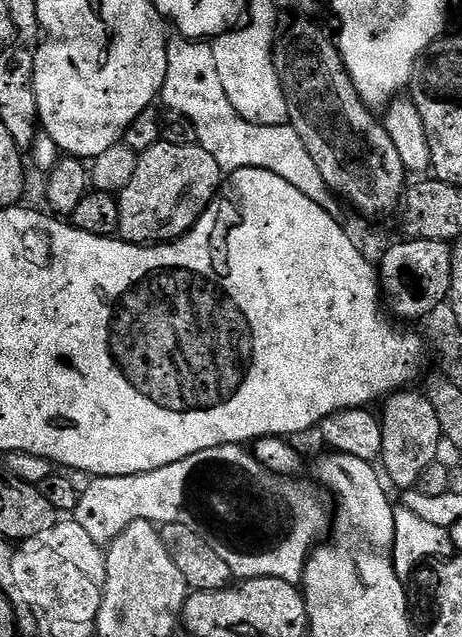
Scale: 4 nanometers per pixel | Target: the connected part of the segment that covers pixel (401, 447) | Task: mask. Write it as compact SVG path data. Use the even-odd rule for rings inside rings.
M400 390L386 397L382 405L381 423L383 425L383 454L381 468L386 479L399 487L399 490L414 489L421 474L430 464L440 459L439 444L444 443L441 422L437 422L437 413L422 391Z

